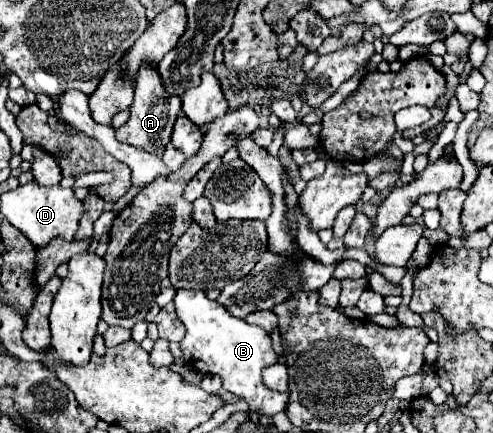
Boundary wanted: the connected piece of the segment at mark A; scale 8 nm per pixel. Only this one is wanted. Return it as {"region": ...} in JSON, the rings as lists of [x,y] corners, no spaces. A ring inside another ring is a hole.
{"region":[[[152,63],[140,65],[140,69],[136,73],[136,87],[134,89],[136,89],[134,103],[128,109],[130,117],[120,129],[116,129],[116,139],[122,143],[128,143],[128,145],[140,145],[142,149],[148,149],[150,153],[162,155],[166,145],[170,143],[172,127],[174,127],[174,121],[180,113],[182,101],[180,101],[180,97],[166,93],[160,71]]]}

